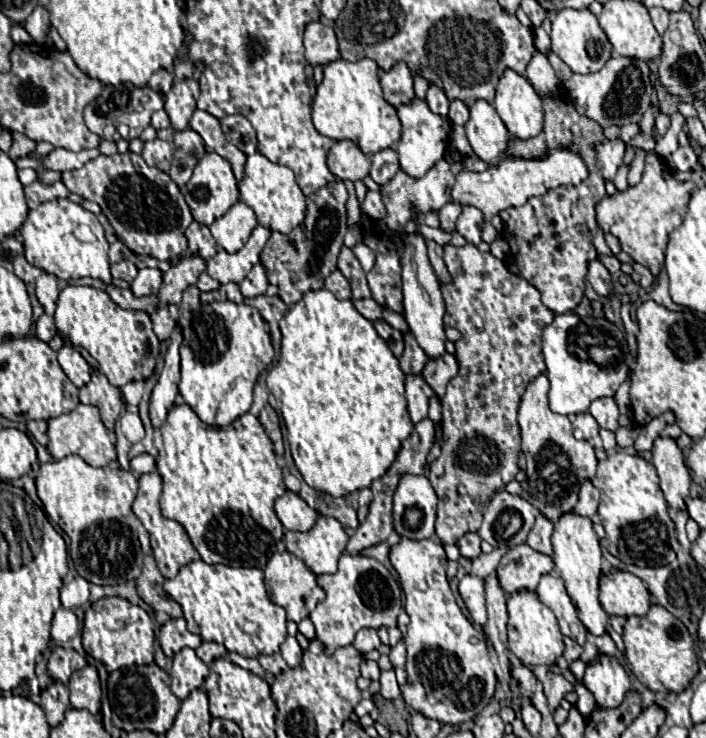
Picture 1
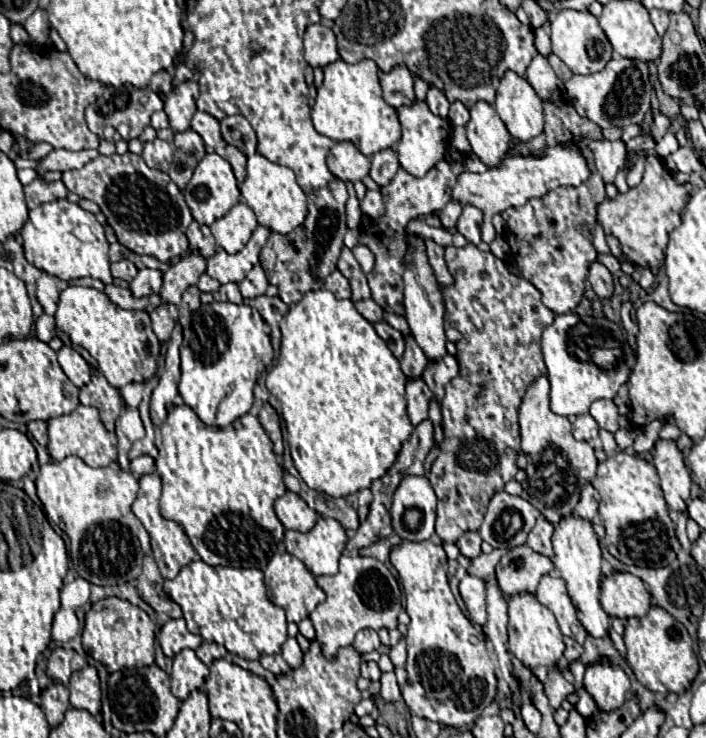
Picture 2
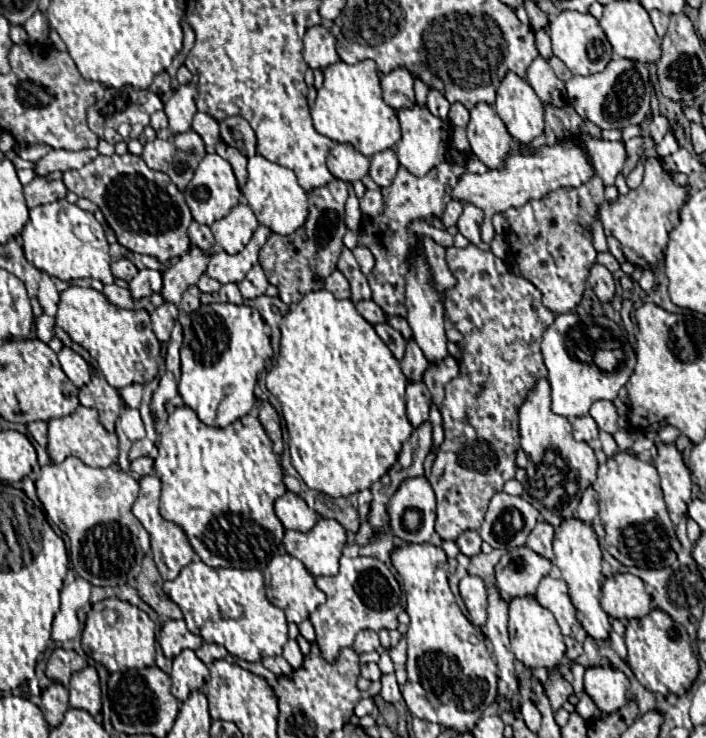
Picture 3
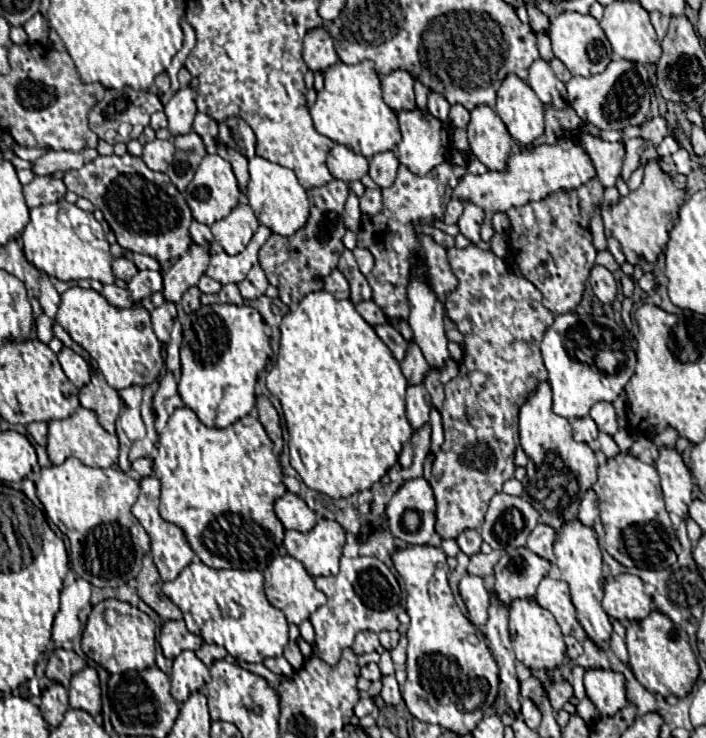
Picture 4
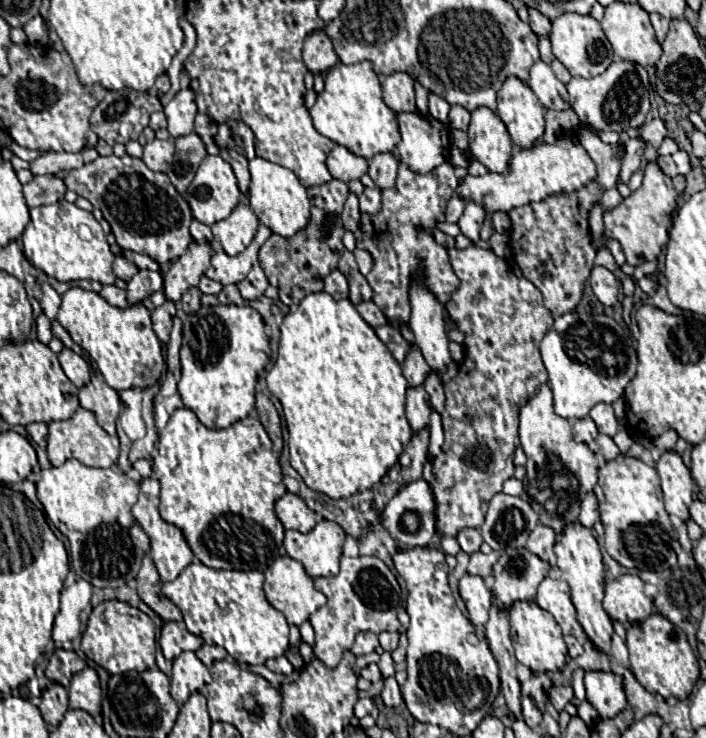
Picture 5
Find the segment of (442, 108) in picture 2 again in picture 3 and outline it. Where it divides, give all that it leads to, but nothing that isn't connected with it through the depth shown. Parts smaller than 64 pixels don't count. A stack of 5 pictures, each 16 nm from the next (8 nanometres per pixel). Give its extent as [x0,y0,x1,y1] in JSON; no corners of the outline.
[426,88,450,120]

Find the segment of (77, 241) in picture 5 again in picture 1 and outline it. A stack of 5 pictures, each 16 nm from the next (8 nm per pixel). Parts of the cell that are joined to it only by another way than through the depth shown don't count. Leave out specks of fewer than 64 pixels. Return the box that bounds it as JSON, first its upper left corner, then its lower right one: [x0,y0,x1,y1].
[22,198,112,282]

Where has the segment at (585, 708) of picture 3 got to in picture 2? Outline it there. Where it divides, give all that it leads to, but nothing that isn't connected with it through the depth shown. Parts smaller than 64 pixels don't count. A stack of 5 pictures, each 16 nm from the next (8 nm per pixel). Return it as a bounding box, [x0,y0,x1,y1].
[576,688,596,718]

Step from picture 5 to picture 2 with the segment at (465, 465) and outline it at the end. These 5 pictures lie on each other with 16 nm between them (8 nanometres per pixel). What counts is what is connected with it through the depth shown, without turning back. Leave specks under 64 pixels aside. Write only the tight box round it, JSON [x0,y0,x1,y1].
[428,244,554,542]

